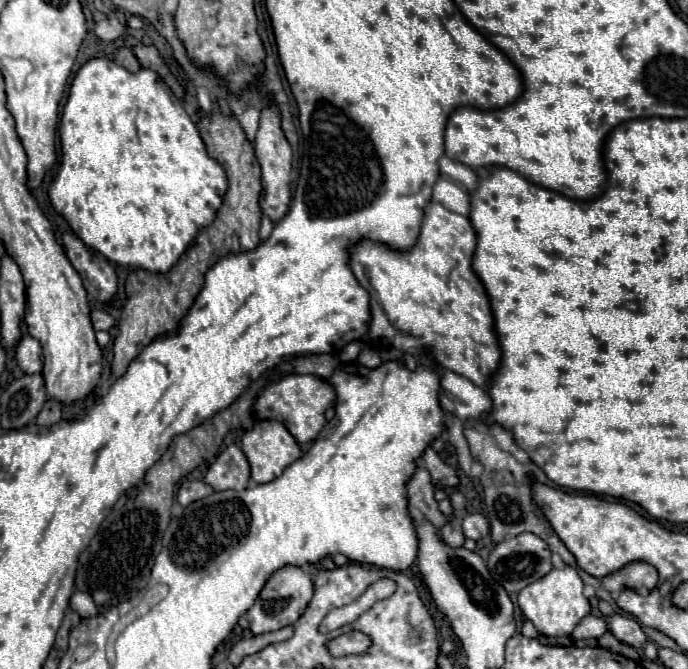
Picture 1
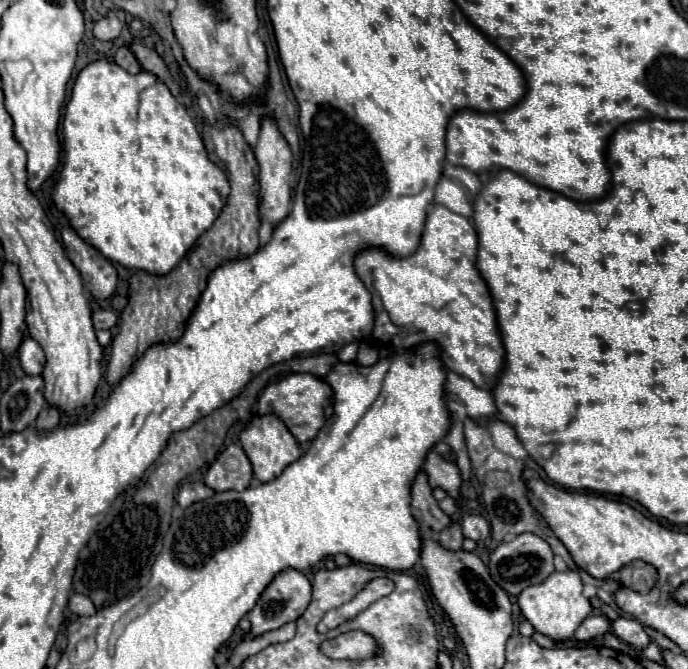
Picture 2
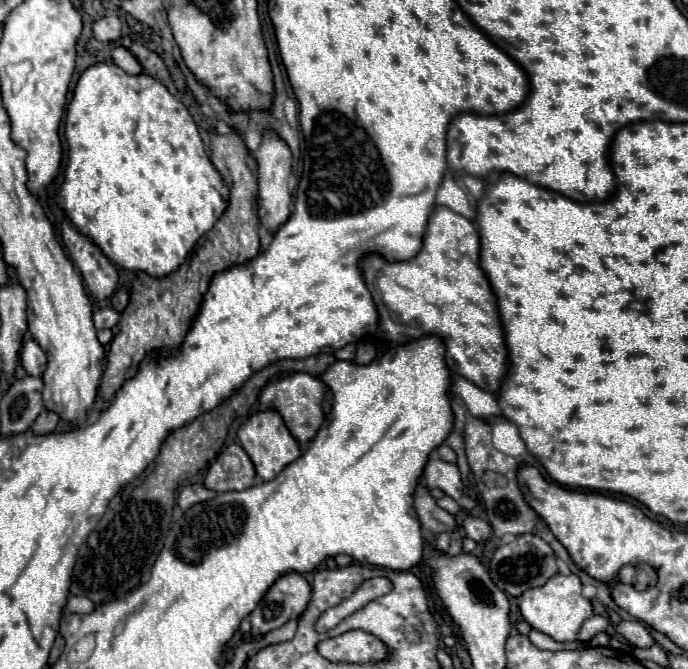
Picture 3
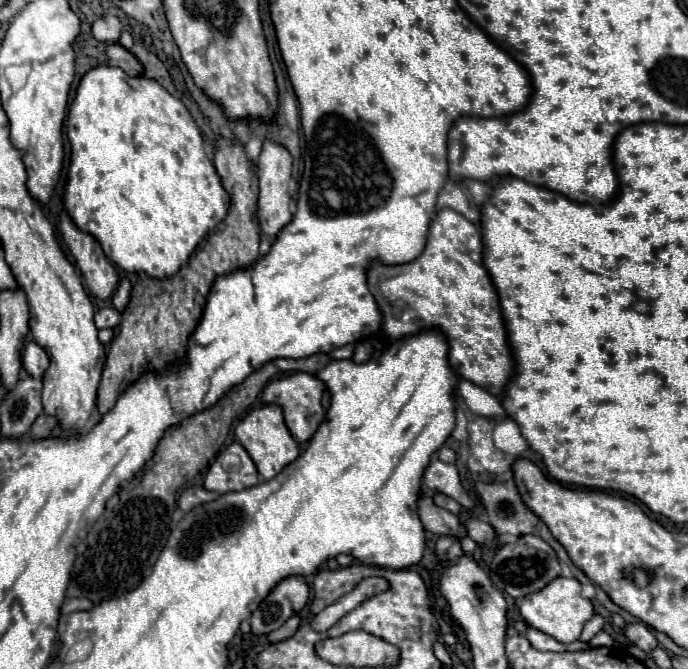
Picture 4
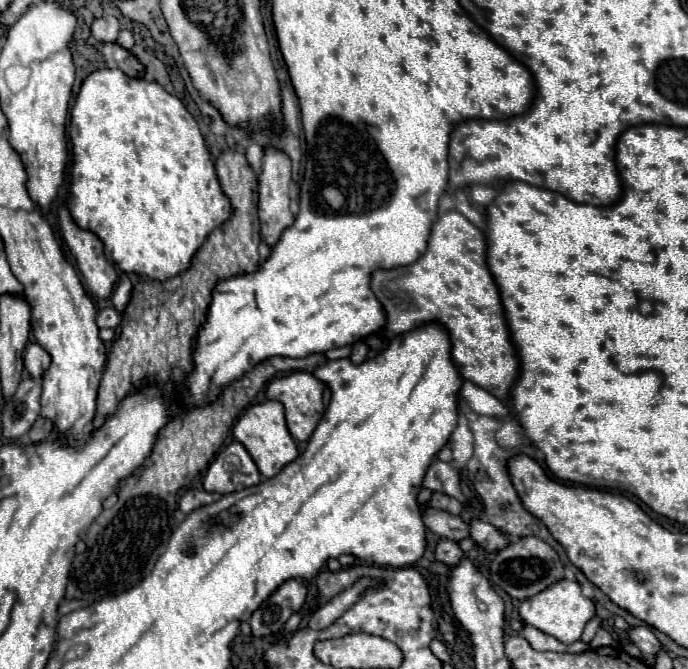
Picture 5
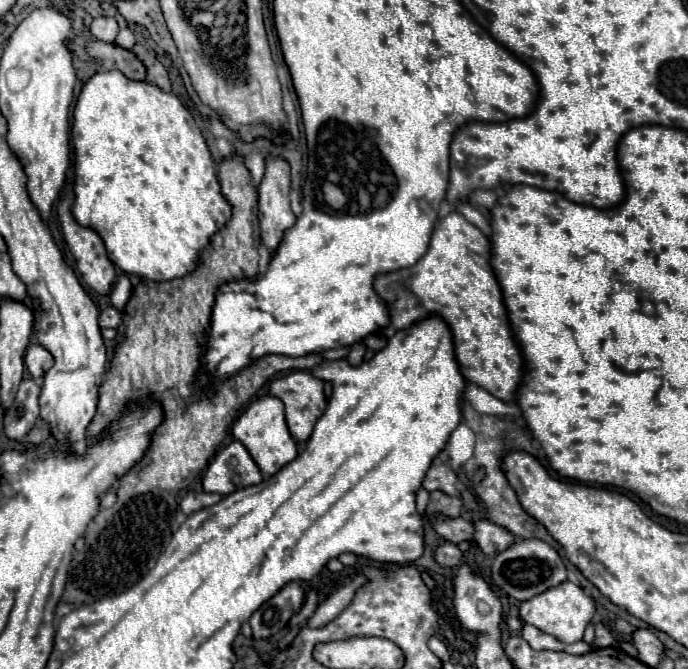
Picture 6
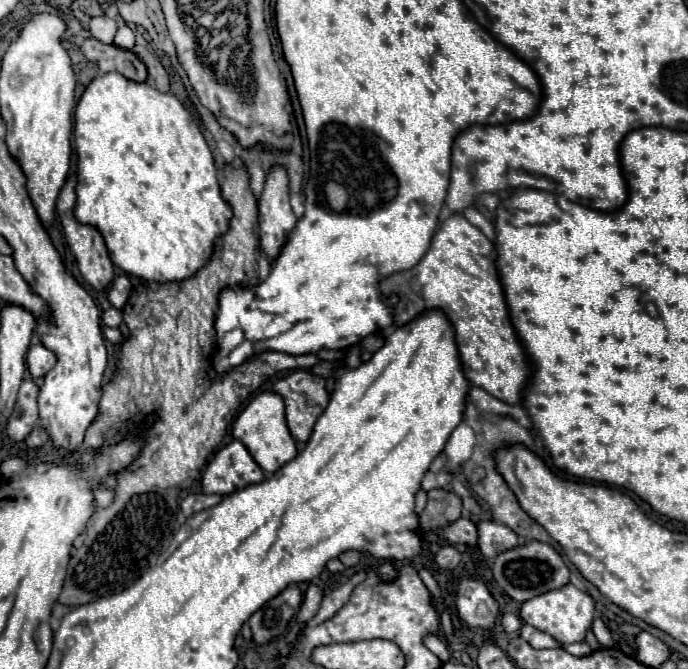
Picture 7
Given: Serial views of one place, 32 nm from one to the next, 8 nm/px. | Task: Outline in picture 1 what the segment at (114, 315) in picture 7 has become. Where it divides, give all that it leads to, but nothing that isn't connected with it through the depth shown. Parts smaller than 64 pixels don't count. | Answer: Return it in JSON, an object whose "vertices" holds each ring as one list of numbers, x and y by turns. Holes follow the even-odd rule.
{"vertices":[[94,310,92,324,94,324,94,330,110,330,114,326,114,316,106,310]]}

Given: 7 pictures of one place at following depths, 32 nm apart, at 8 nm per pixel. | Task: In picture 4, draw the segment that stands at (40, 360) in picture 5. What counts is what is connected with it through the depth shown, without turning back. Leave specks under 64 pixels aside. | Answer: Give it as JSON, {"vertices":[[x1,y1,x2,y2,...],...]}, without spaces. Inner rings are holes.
{"vertices":[[26,342,24,352,22,352,22,364,30,376,42,378,50,360,48,360,48,354,36,342]]}

